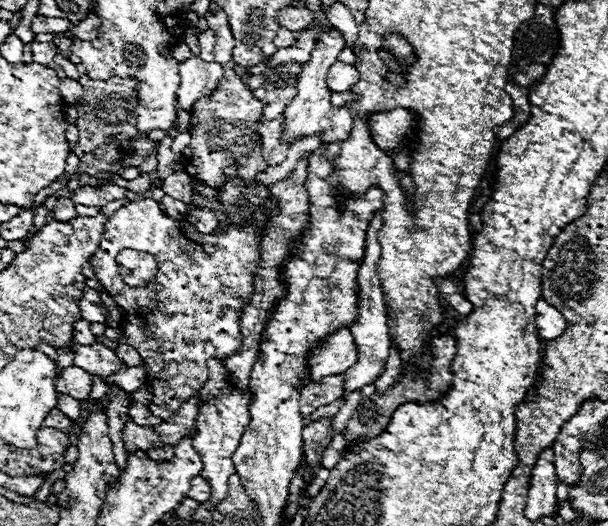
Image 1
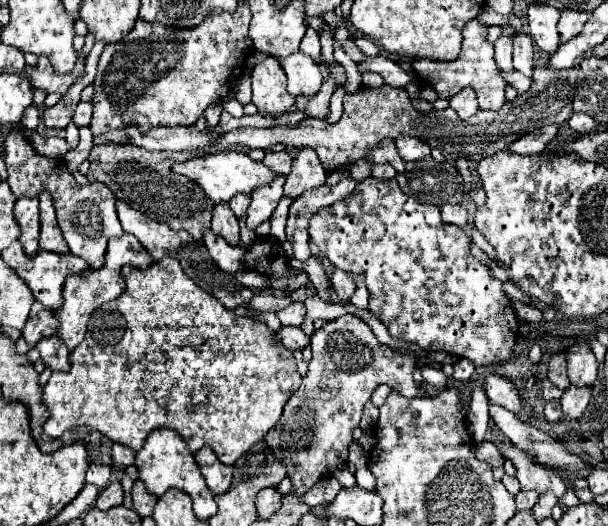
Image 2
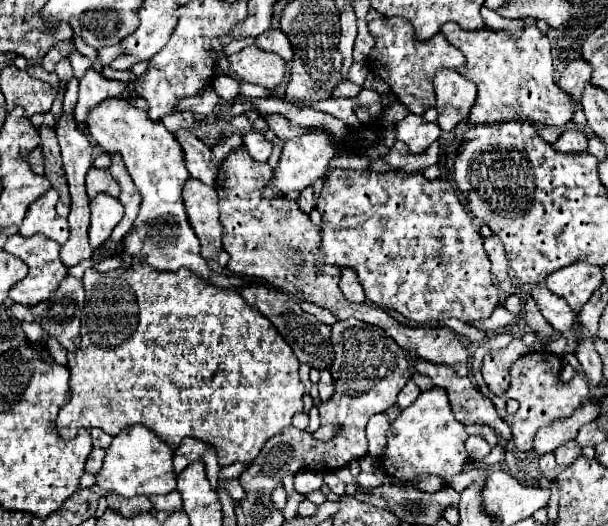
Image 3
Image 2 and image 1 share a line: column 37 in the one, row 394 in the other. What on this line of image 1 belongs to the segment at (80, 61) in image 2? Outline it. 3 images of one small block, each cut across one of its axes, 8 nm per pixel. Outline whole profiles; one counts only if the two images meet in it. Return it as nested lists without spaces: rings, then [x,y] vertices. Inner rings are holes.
[[[68,366],[60,372],[58,382],[56,382],[56,390],[72,396],[76,400],[86,400],[92,390],[92,376],[88,376],[88,372],[84,372],[82,368]]]

